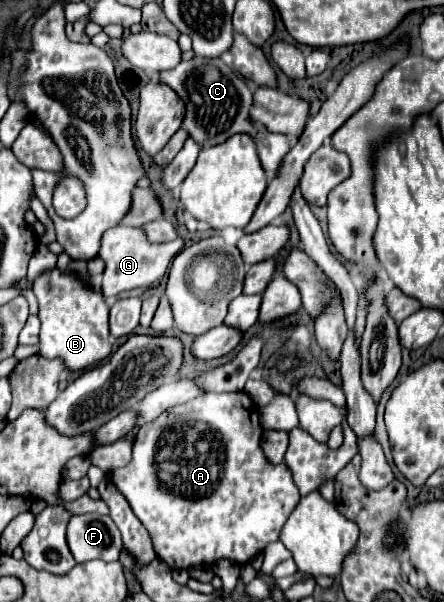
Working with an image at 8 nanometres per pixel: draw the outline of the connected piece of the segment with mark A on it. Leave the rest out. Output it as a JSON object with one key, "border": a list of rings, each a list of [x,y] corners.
{"border":[[[206,393],[196,397],[196,401],[188,401],[180,407],[170,409],[168,413],[160,415],[156,421],[144,425],[138,435],[136,435],[136,443],[134,443],[134,455],[132,461],[126,467],[114,469],[112,471],[112,481],[114,485],[120,489],[120,493],[128,499],[134,515],[142,521],[142,525],[148,529],[152,543],[154,543],[154,551],[158,555],[158,559],[162,559],[170,569],[190,569],[194,565],[212,565],[218,559],[230,559],[236,563],[248,563],[252,561],[268,543],[276,541],[280,535],[280,529],[284,525],[284,521],[288,519],[288,515],[292,513],[292,509],[298,505],[300,501],[300,493],[294,485],[292,473],[290,469],[280,463],[280,465],[272,465],[266,461],[262,449],[260,449],[260,437],[262,437],[262,425],[260,425],[260,413],[258,407],[254,405],[254,401],[246,395],[246,393]]]}

